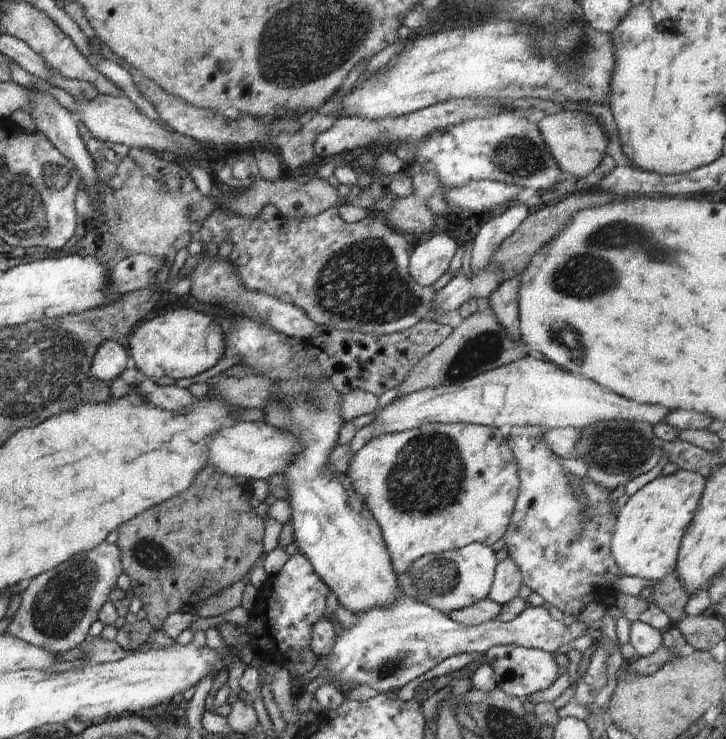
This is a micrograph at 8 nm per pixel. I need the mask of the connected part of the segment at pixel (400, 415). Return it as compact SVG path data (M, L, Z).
M526 356L513 363L472 376L459 385L438 385L401 397L378 407L372 420L374 437L420 428L430 423L472 423L500 429L503 424L518 427L589 427L597 422L628 421L655 425L667 414L666 408L636 404L621 397L604 385L582 375L561 369L543 359Z

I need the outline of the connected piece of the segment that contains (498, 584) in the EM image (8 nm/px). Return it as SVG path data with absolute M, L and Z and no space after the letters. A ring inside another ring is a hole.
M508 557L496 565L491 591L487 598L505 605L519 596L518 590L522 584L519 566Z

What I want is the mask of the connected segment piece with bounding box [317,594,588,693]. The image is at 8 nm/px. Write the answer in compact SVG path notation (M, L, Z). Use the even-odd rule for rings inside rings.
M402 594L388 607L372 607L360 612L357 624L345 630L336 623L337 639L328 657L318 657L323 671L330 671L340 686L368 685L380 693L396 691L414 678L422 676L449 656L462 652L484 654L496 645L514 645L540 649L553 654L561 646L586 634L588 626L579 620L564 626L548 613L547 606L528 605L516 618L506 622L496 619L467 627L453 621L448 615L426 602L418 602ZM327 660L332 662L327 666Z

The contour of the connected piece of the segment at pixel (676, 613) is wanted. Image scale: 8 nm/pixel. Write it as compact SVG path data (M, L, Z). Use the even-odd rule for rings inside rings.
M672 574L660 579L654 586L650 602L676 622L684 617L684 606L689 599L690 595L683 589L676 574Z

